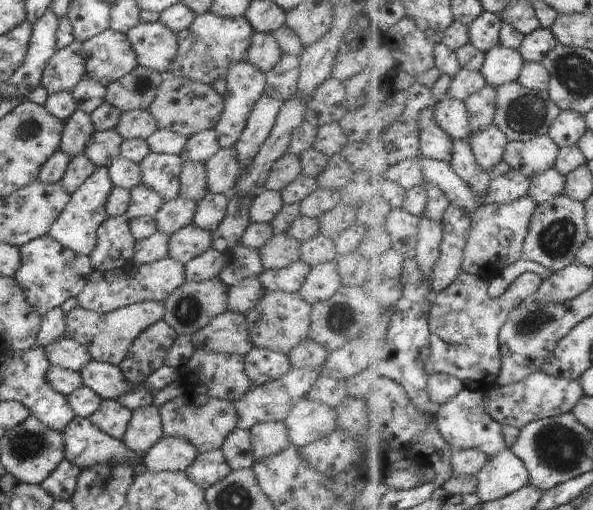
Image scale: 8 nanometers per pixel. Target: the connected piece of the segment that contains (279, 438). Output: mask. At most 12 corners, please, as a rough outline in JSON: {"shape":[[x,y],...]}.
{"shape":[[283,421],[249,429],[254,463],[288,447]]}

